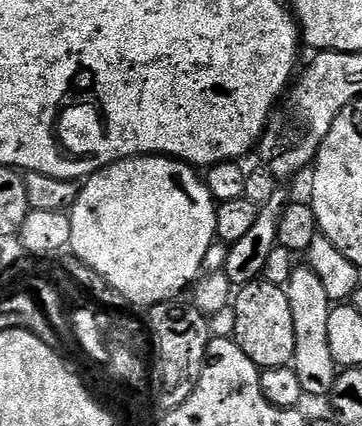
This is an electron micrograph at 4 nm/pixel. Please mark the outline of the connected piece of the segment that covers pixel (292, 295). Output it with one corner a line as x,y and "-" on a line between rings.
307,264
297,265
293,269
290,280
287,286
284,287
284,291
290,300
290,312
294,316
294,356
292,357
292,366
298,376
298,380
302,384
305,395
312,397
313,394
316,398
322,397
323,394
324,397
331,395
336,383
338,367
334,356
330,353
330,328
326,323
330,320
330,312
334,303
328,298
326,287
319,278
319,274
314,272

